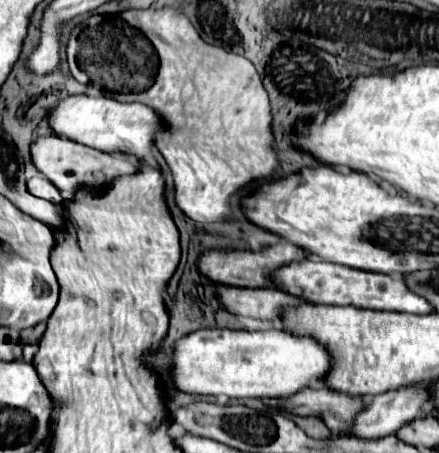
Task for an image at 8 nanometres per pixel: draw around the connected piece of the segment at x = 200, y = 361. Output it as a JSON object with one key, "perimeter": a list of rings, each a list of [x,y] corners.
{"perimeter":[[[198,329],[174,343],[172,383],[178,391],[190,395],[226,395],[230,399],[282,397],[302,387],[320,387],[330,367],[328,351],[310,337],[294,337],[280,329]]]}

